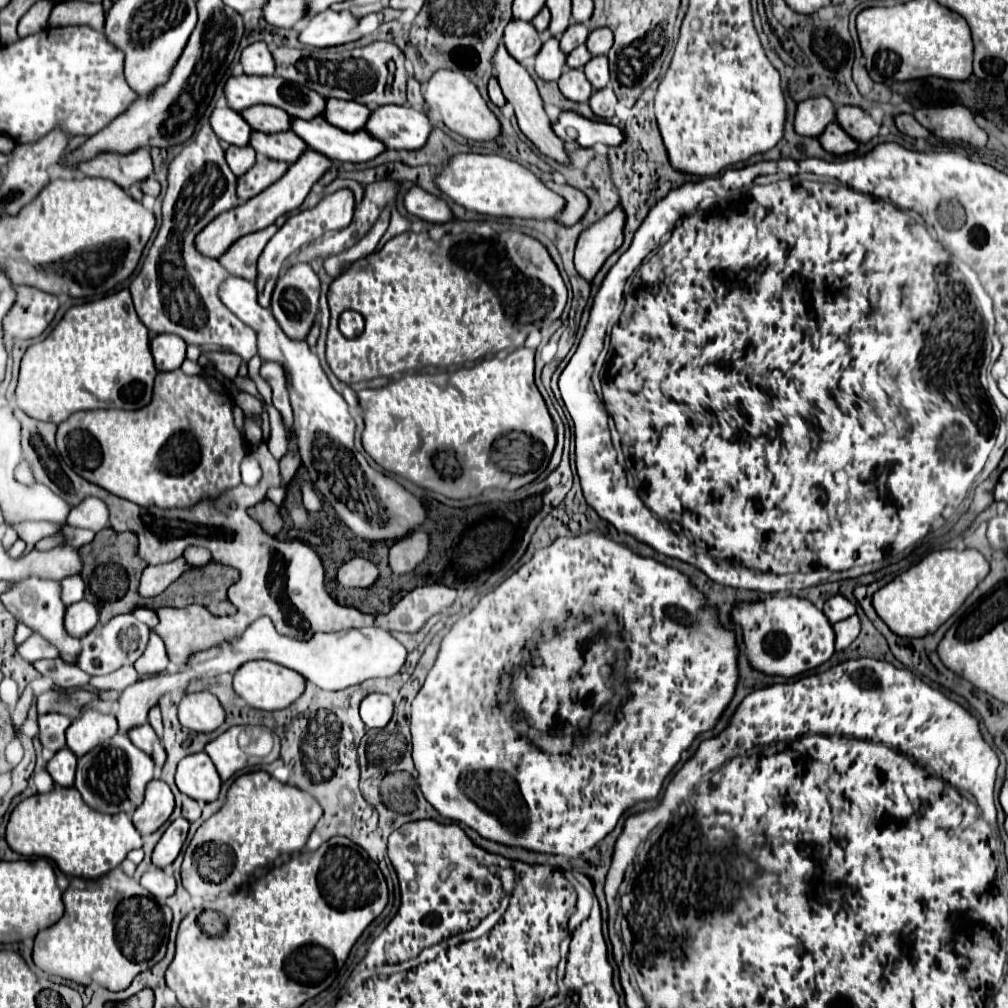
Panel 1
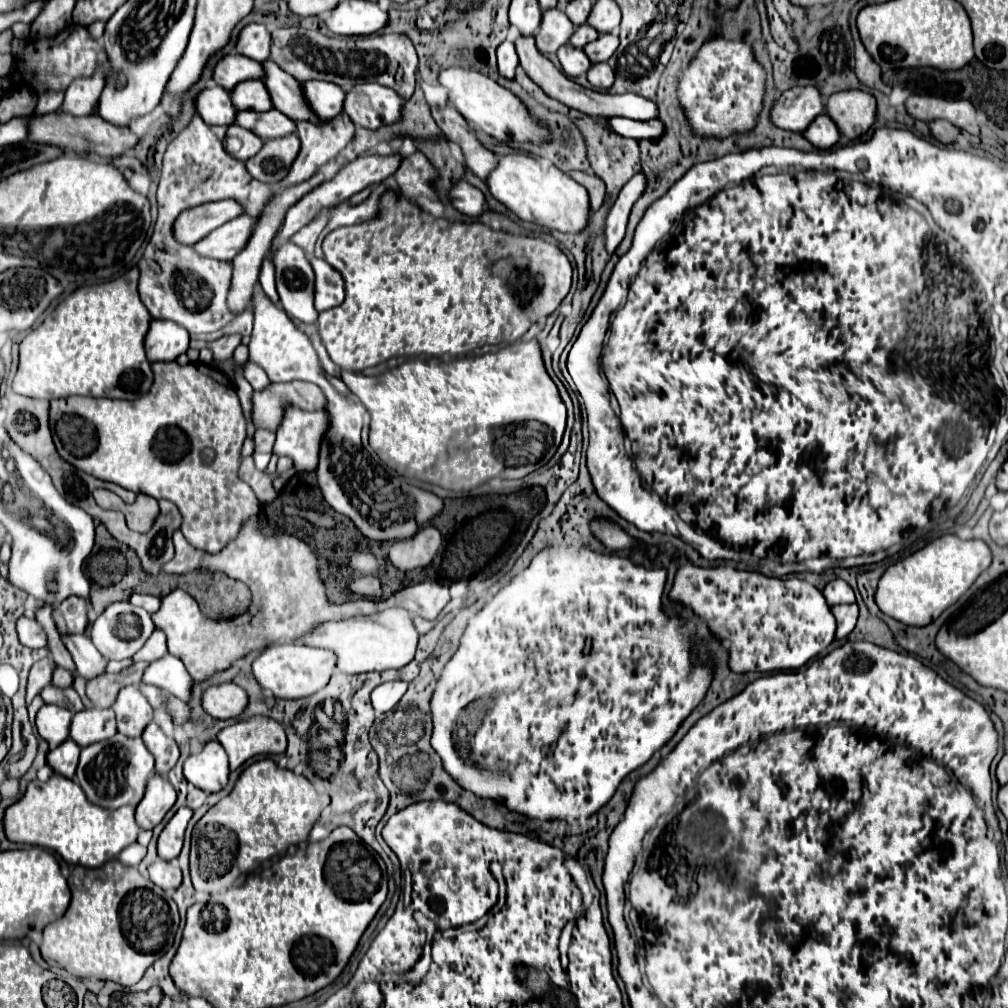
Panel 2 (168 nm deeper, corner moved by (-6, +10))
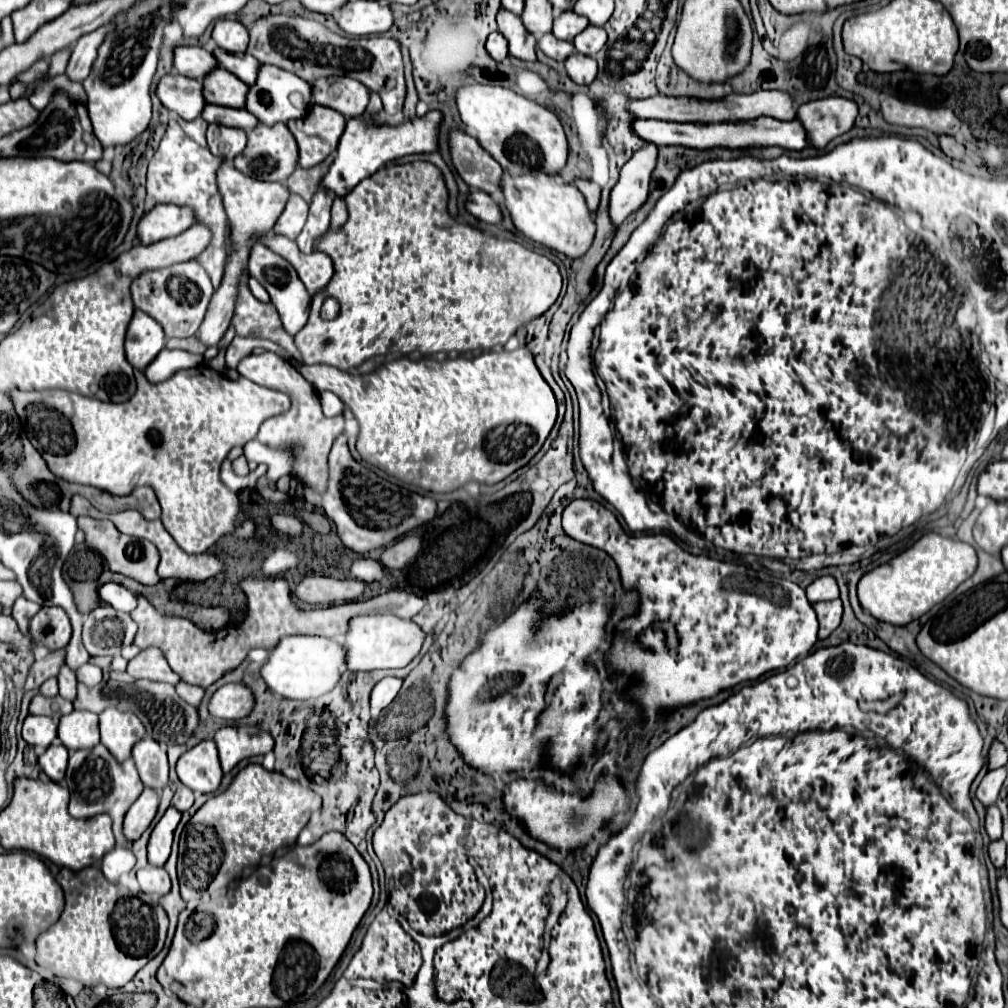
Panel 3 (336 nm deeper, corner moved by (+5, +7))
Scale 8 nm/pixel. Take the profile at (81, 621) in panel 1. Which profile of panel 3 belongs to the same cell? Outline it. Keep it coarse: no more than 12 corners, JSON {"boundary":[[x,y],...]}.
{"boundary":[[41,607],[29,637],[49,651],[65,649],[71,623],[61,607]]}

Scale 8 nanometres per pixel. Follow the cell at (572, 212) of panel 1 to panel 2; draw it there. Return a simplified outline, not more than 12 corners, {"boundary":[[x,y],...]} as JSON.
{"boundary":[[568,172],[590,196],[590,210],[604,202],[604,182],[590,172]]}

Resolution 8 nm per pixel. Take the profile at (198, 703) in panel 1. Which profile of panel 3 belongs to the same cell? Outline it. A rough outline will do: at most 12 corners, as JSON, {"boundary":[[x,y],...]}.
{"boundary":[[227,683],[211,697],[209,711],[243,719],[255,707],[251,689]]}

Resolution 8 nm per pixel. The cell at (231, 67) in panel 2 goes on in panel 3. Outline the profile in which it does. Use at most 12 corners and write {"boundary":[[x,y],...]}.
{"boundary":[[179,45],[173,69],[191,79],[203,79],[217,67],[211,51]]}

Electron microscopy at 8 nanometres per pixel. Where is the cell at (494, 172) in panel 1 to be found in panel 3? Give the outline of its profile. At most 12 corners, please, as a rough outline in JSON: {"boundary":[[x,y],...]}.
{"boundary":[[503,175],[523,235],[571,259],[595,237],[585,197],[559,175]]}

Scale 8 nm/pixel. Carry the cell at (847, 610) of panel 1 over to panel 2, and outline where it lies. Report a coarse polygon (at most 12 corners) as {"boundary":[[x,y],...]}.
{"boundary":[[844,580],[822,590],[828,606],[852,604],[854,592]]}

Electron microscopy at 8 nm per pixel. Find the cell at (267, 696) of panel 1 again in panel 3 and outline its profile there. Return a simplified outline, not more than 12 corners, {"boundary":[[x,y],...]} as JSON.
{"boundary":[[281,639],[261,675],[277,695],[317,699],[337,685],[343,643]]}

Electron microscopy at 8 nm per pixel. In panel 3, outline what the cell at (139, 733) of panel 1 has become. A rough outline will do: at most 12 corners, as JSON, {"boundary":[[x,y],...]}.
{"boundary":[[145,735],[133,761],[145,787],[161,791],[169,779],[167,753]]}

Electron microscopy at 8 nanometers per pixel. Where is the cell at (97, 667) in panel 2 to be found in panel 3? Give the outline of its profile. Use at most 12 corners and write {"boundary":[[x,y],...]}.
{"boundary":[[85,663],[77,671],[77,679],[87,687],[103,681],[103,671]]}

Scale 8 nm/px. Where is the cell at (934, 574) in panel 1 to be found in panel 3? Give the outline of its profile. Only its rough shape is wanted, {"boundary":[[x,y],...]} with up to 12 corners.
{"boundary":[[925,533],[857,583],[875,619],[907,625],[975,573],[971,545]]}

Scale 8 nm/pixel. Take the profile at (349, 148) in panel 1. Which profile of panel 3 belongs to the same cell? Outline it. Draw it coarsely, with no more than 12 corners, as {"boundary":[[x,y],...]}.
{"boundary":[[213,49],[219,67],[253,83],[259,63],[247,53]]}

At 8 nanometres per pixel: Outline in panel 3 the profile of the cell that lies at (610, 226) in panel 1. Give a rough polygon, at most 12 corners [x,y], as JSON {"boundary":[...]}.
{"boundary":[[657,145],[623,165],[609,215],[621,225],[649,197]]}

